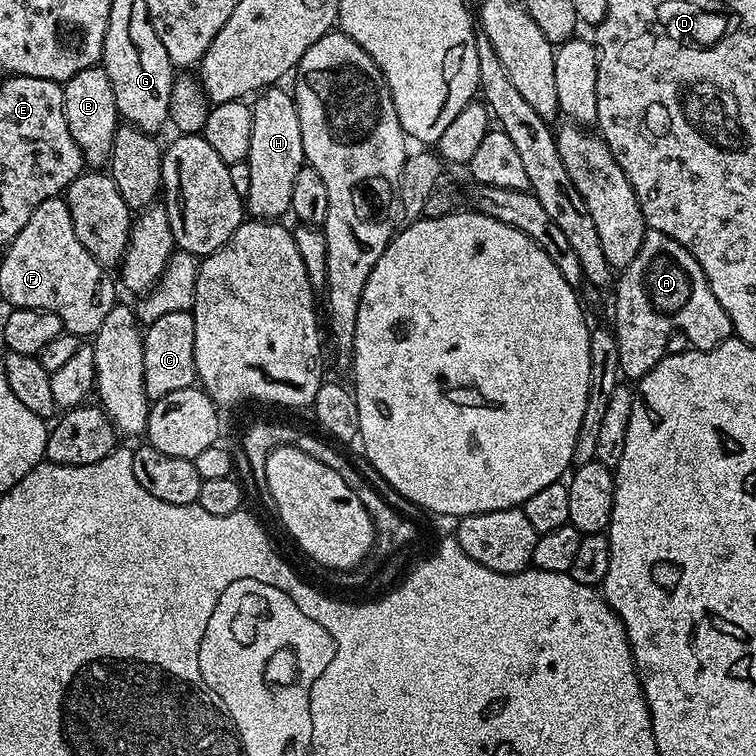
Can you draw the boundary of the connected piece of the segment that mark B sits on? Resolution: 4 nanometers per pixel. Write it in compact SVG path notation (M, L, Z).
M102 66L78 70L69 80L63 81L66 126L84 155L85 165L100 170L111 161L112 143L118 127L118 113L114 102L114 90L106 70Z

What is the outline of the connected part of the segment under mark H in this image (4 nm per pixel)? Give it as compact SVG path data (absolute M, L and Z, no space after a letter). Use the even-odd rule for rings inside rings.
M283 87L265 88L251 101L252 117L254 118L254 134L250 134L250 150L247 162L250 166L250 190L246 197L246 212L249 217L257 220L279 221L280 216L288 216L292 210L294 198L294 178L298 170L305 167L304 151L302 150L302 126L298 122L298 110L291 91L283 92Z

